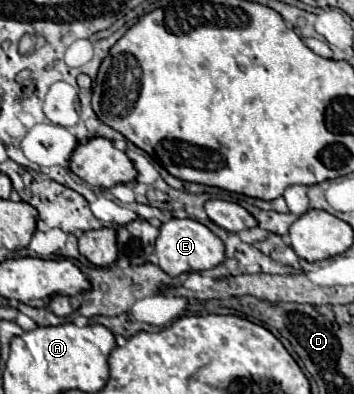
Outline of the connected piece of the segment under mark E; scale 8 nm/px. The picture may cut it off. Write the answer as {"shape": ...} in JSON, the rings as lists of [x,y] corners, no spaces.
{"shape":[[[172,218],[160,226],[160,236],[156,240],[156,258],[158,266],[170,274],[178,276],[182,272],[200,272],[200,270],[210,270],[218,264],[224,262],[224,244],[222,240],[212,234],[204,224],[190,220],[190,218]]]}

